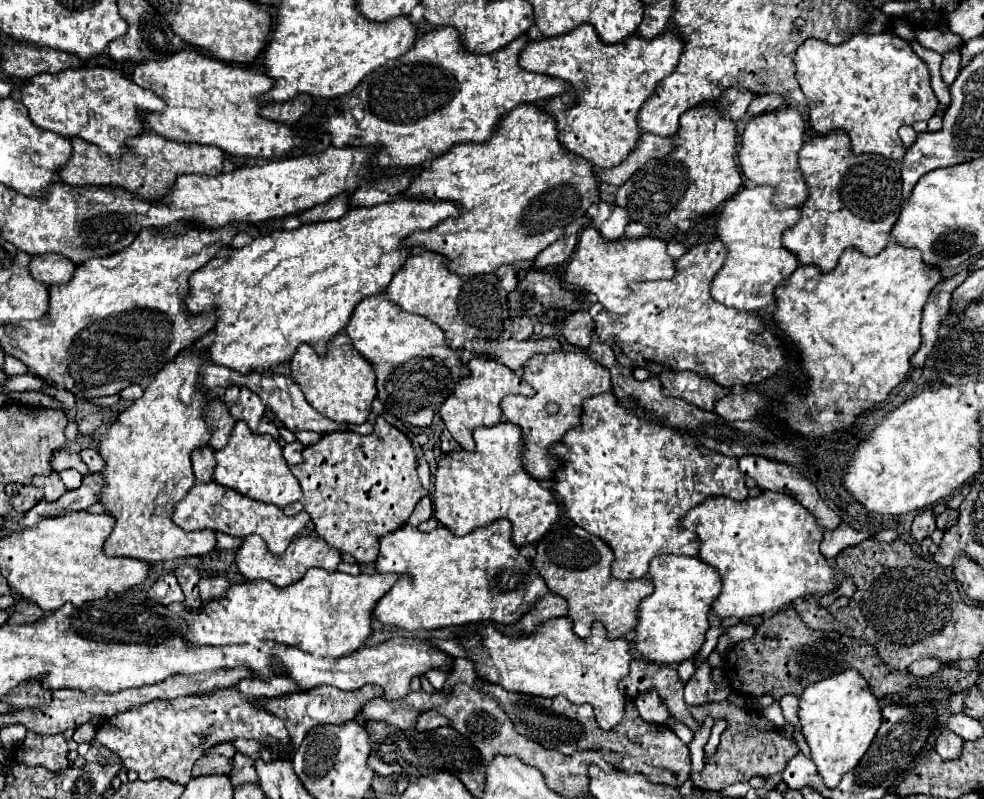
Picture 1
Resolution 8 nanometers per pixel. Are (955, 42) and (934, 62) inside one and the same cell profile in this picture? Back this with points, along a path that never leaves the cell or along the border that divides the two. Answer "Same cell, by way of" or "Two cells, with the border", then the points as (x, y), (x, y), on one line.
Two cells, with the border (916, 40), (922, 46), (924, 46), (924, 48), (929, 48), (930, 50), (934, 50), (934, 52), (937, 52), (938, 54), (942, 55)

